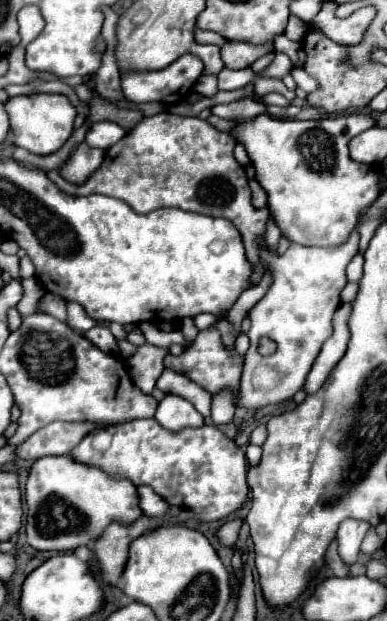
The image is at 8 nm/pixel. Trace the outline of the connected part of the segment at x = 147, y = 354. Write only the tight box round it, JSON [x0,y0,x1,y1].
[126,344,168,394]

